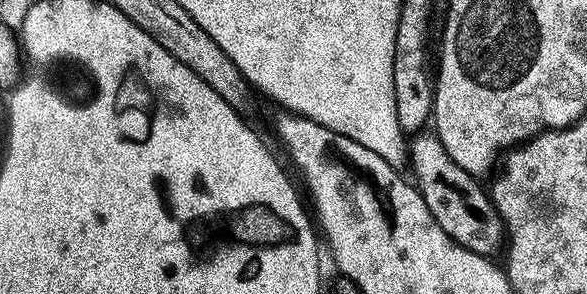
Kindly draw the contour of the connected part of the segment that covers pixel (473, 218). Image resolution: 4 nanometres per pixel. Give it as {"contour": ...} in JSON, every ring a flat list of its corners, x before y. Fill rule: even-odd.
{"contour":[[418,133,408,143,408,167,414,170,413,182,418,192,424,197,424,205,436,217,436,225,452,237,464,249,468,249,477,255,493,256,493,251,501,252,506,239,506,227,502,218,498,216,498,210,494,208,485,186,481,187,475,176,469,175,444,149,444,145,438,140,437,134]]}

